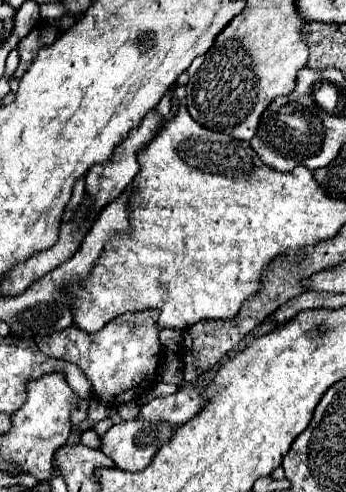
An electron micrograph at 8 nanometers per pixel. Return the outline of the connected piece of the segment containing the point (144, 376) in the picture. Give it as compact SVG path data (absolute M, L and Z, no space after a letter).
M150 309L150 311L136 311L136 313L126 313L116 317L114 321L106 323L100 331L88 335L82 333L76 327L68 327L66 331L58 331L52 333L48 337L36 337L36 345L38 349L48 355L48 357L58 357L64 361L74 363L76 367L82 369L82 373L88 377L90 385L92 385L92 393L106 401L106 403L126 404L136 399L148 387L152 387L158 379L156 371L158 371L158 363L160 363L160 339L158 339L160 327L158 327L158 311Z

